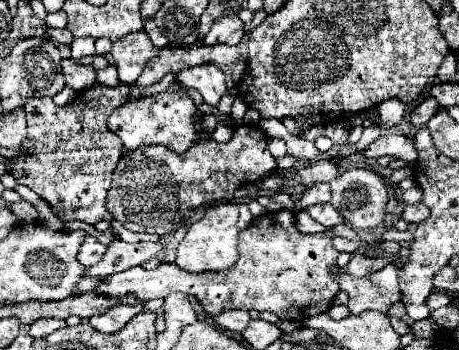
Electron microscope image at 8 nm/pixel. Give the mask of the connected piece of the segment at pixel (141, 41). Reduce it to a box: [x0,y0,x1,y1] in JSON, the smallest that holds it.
[110,31,160,85]

